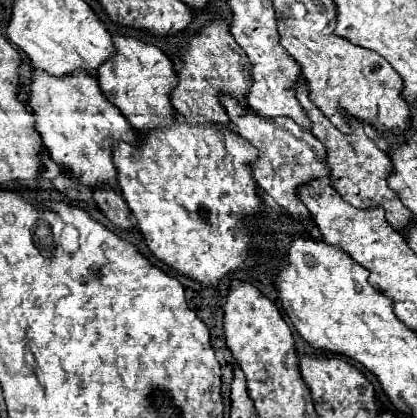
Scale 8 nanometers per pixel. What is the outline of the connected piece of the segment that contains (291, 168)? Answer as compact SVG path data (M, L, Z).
M226 93L220 95L220 103L226 109L226 113L230 117L230 123L236 127L236 131L244 139L248 139L262 153L260 161L258 161L258 169L254 173L258 185L286 213L290 213L294 219L298 219L298 217L310 219L308 209L296 197L296 187L302 185L302 183L308 183L312 179L326 177L330 173L330 169L326 165L326 149L324 149L324 145L312 133L304 131L294 119L288 119L288 117L276 117L276 119L262 117L262 115L254 113L248 105L242 105L234 97L228 97Z

